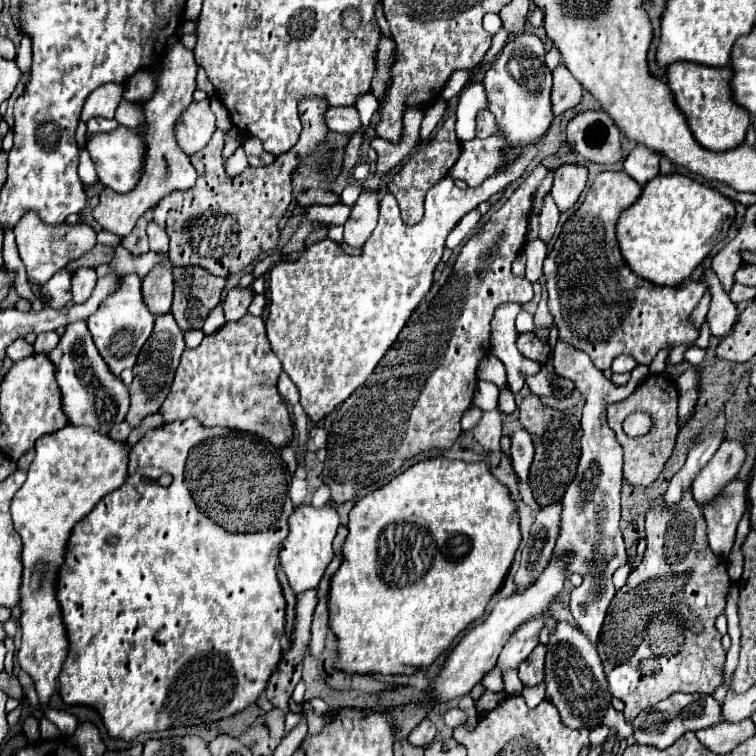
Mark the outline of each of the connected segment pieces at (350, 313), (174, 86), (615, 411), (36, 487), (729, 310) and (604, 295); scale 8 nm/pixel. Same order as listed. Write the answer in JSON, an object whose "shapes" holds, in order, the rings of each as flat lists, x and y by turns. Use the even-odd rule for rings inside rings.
{"shapes":[[[533,143,511,167,475,189,459,189,451,177,443,177,427,191,425,215,415,225,401,221,397,201,387,193,379,203,379,223,357,257,347,255,339,243,325,239,311,245,297,261,281,261,269,271,267,337,283,363,283,371,299,387,299,403,313,423,349,399,395,343,419,301,429,293,445,237,455,223,515,181,537,151,539,143]],[[177,41,169,53,163,57,163,71,157,79,157,93,151,101,143,103,145,107,145,123,147,123,147,163,143,169,141,181,131,189,129,193,115,193,111,189,105,189,101,193,101,203,93,211,95,221,101,225,101,229,111,231,119,237,127,237,131,229,135,227,137,219,151,207,155,207,165,195,169,195,175,189,187,189,195,185,195,167,191,165,189,157,183,155,181,147,177,145,175,137,175,125,187,105,193,101,195,91,195,77,197,77,197,63,193,57,193,51,185,49,181,41]],[[649,375,637,389,639,391,633,391,633,395,629,395,629,399,613,403,607,409,607,417,609,417,609,427,615,431,617,441,623,447,623,461,625,461,623,471,625,471,627,481,633,483,633,485,649,485,661,473,663,463,671,455,675,435,679,431,679,425,677,425,679,393,677,393,675,381,665,377,665,375],[631,413,653,413,653,431,647,433,647,435,641,435,641,437,627,437,621,429,621,423]],[[67,425,37,439,27,481,13,497,13,525,23,539,23,577,19,591,19,627,23,637,17,661,35,681,41,703,49,701,57,689,59,673,69,655,69,639,57,601,57,579,71,531,107,493,127,481,129,451,131,447,127,443,113,441,107,435,91,431,91,427]],[[707,269,705,271,705,277,707,277,707,285,709,285,709,291,713,295,711,299,711,307,709,307,709,327,711,327,711,333,719,339,727,337,733,327,737,325,739,321,739,309,737,305,727,297,725,289,721,287,717,275]],[[603,171,595,177,583,205,565,221,553,249,545,257,545,285,549,293,549,313,559,329,559,339,569,343,591,357,597,369,611,369,613,359,619,355,631,355,639,365,651,365,661,349,683,347,689,349,699,337,699,329,689,323,689,317,705,293,705,283,691,281,685,287,659,287,647,279,641,279,625,263,619,241,615,235,617,221,625,209,629,209,641,195,641,187,625,171]]]}

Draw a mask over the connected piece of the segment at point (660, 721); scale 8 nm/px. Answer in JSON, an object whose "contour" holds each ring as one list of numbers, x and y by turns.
{"contour":[[673,693,671,697,659,701,651,709,639,713,633,721,633,737,639,745,651,745,657,749,667,749,671,747,681,735,687,731,699,731,713,727,723,721,721,713,721,703,713,695,685,695,685,693]]}

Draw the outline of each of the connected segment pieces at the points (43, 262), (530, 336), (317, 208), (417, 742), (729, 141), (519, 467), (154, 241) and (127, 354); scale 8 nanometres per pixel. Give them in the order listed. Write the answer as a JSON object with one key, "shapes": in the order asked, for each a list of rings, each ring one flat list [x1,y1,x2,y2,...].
{"shapes":[[[25,215,15,227,15,237,17,237,17,249,21,261,25,263,27,269,27,281,31,285,31,291,43,305,47,305,49,301,41,293,41,285,45,285,59,269,65,269,67,263,79,259,97,245,97,233,93,227,85,223,79,225,63,223,59,227,47,227,41,219,37,219,37,215]],[[534,332,519,333,517,335,517,349,527,359,533,359,539,363,545,363,549,357,549,345,543,343]],[[341,203,329,205,329,207,327,205,311,205,311,207,307,207,305,217,311,221,325,223,325,225,345,225,349,211,351,211,351,207,341,205]],[[423,719,411,733,409,733,409,743,415,747,427,747,435,737,435,725,429,719]],[[677,61,667,67,667,85,675,95,675,103,685,113,693,137,709,151,725,151,745,141,749,113,735,103,731,91,731,67,707,67,689,61]],[[527,431,513,433,511,435,513,471,523,483,529,483,529,469,531,469,533,457,535,457,535,443,533,443,531,433,527,433]],[[149,223,149,227,147,227,147,237,149,237,149,247,151,247,151,251,155,251,155,253,167,253,167,249,169,249,169,239,167,239,167,233,165,233,159,225]],[[135,273,121,275,119,291,109,295,99,305,99,309,87,319,95,347,99,349,99,355,103,357,103,361,107,363,107,367,113,375,119,375,123,369,131,369,135,365,135,359,137,359,143,343,151,335,153,321,155,321,155,317,147,311,143,297,141,297,141,279]]]}

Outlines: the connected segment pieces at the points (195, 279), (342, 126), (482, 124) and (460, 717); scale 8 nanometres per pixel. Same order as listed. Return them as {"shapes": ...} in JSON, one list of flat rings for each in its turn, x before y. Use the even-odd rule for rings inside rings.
{"shapes":[[[175,267,175,297,171,313,181,331,201,329,207,313,221,301,225,279,219,279,201,267]],[[329,107,325,119,327,119,327,127,339,135,351,135,361,125,357,107]],[[481,109,479,115,477,115,477,137,485,139,493,133,495,133,495,117,491,115,491,111]],[[449,709,449,711,443,715,443,721,445,721,445,725,447,725,449,729,455,729,455,727,459,727,459,725,465,721,465,713,459,711,459,709]]]}

